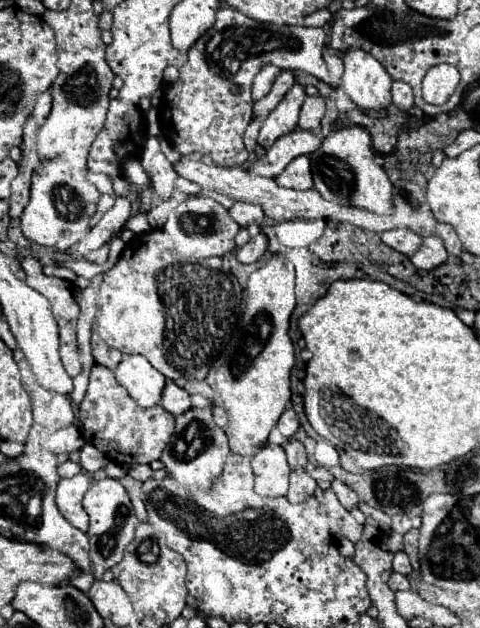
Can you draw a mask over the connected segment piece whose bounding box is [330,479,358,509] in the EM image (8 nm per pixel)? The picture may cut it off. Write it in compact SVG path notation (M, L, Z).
M334 479L332 481L332 485L330 485L332 489L334 489L334 493L336 493L336 497L340 499L340 503L346 507L346 509L350 509L350 507L354 507L356 505L356 501L358 501L358 495L346 485L346 483L342 483L342 481L338 481L338 479Z

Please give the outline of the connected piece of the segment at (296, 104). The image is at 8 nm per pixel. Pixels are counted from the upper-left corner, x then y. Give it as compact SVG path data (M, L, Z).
M294 85L284 97L282 101L276 105L276 109L272 109L258 131L256 143L264 149L268 149L280 135L292 131L298 125L298 115L300 115L300 107L304 101L304 91L300 85Z

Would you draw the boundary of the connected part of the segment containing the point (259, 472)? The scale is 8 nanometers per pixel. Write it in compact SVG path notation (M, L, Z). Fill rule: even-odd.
M264 443L252 457L254 491L262 497L278 497L288 491L288 473L284 451L280 445Z

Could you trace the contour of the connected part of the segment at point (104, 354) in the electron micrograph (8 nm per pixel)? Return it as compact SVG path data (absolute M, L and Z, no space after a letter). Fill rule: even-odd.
M92 331L92 355L94 355L96 363L100 363L108 369L114 369L122 359L122 353L118 349L110 347L108 343L104 343L96 331Z

